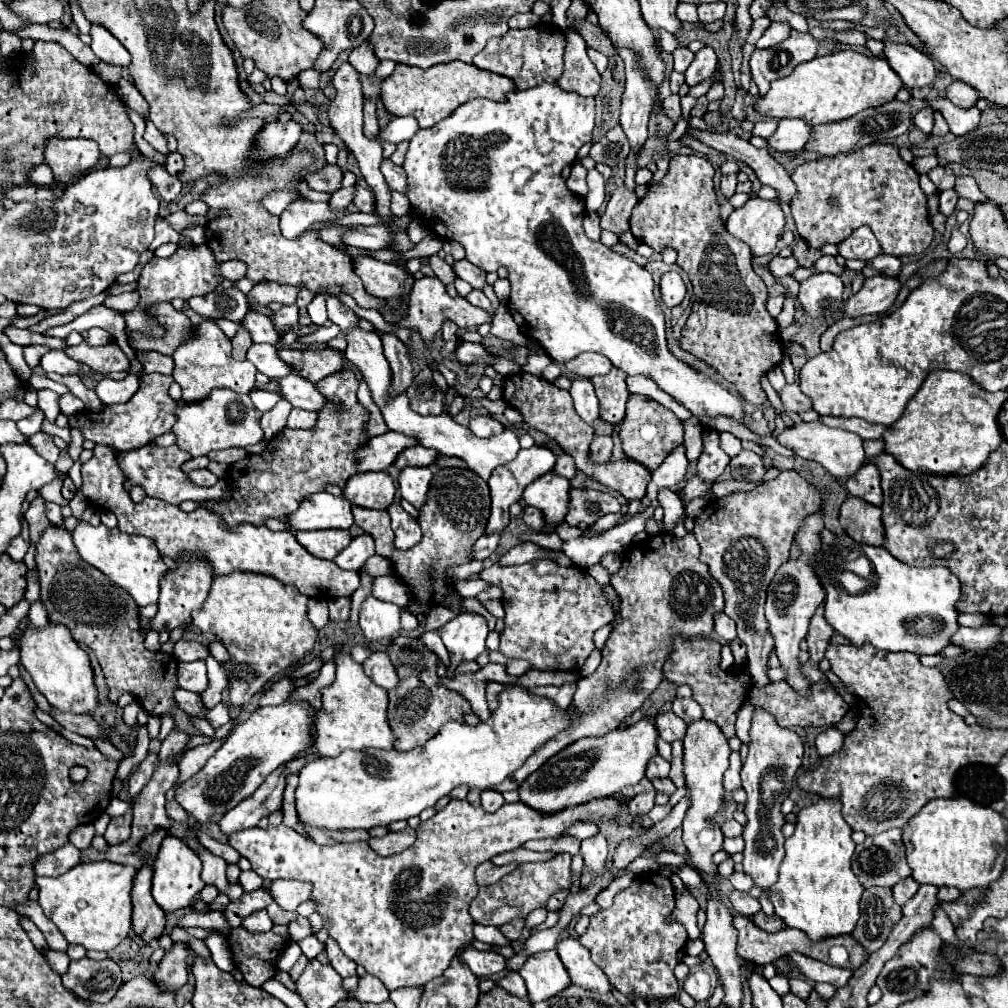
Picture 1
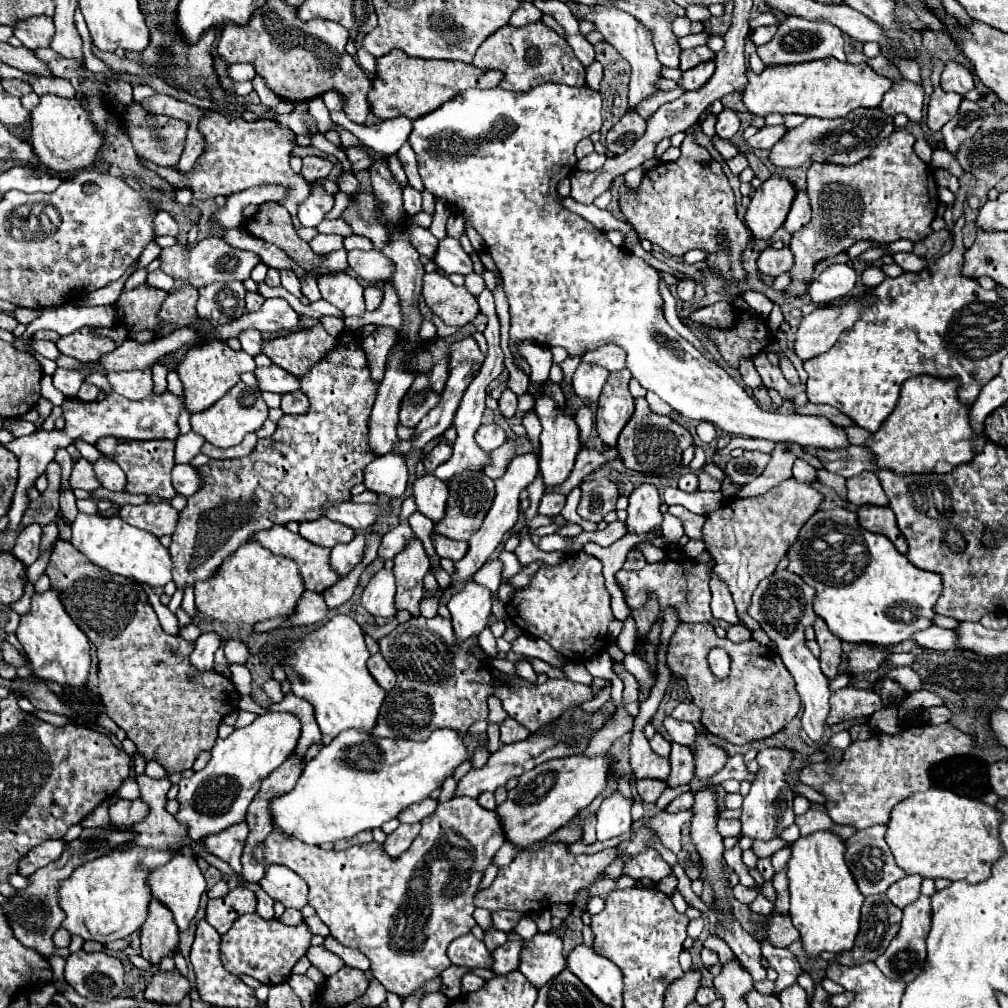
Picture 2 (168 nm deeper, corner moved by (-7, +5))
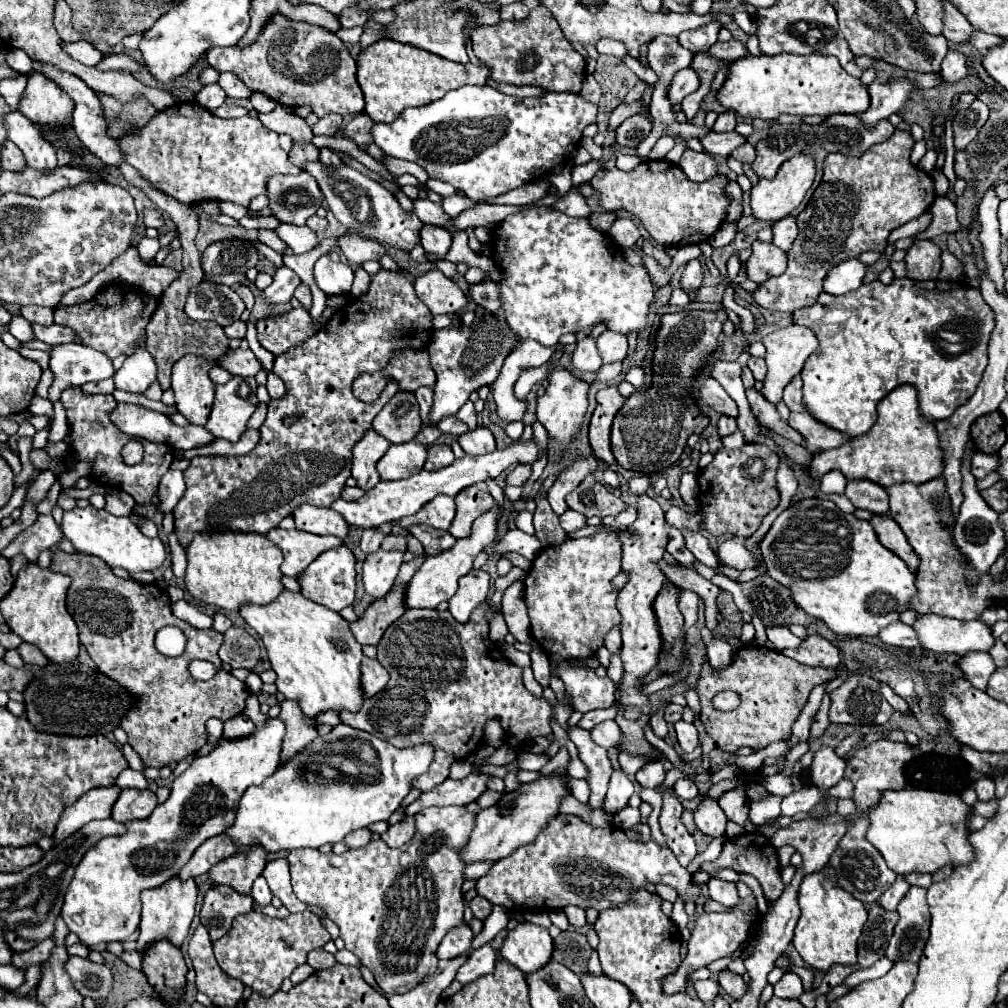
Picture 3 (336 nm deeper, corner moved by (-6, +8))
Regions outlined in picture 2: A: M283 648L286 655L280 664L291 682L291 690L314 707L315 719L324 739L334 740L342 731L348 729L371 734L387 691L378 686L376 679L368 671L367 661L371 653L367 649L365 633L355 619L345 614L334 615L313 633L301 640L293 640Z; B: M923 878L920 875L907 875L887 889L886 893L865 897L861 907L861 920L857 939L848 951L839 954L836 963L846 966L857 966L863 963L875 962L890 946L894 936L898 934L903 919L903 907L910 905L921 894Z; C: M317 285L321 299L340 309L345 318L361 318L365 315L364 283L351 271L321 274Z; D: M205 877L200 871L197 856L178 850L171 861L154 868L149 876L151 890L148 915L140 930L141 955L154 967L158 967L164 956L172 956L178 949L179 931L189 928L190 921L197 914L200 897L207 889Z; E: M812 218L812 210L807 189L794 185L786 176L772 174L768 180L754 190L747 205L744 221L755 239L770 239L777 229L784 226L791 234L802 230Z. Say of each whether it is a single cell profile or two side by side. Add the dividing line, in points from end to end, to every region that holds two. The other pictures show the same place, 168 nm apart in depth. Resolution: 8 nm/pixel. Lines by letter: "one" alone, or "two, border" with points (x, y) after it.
A: one
B: two, border (886, 894), (892, 902), (902, 909)
C: one
D: two, border (150, 898), (156, 898), (173, 915), (174, 924), (179, 930)
E: two, border (794, 185), (794, 196), (783, 222), (784, 225)

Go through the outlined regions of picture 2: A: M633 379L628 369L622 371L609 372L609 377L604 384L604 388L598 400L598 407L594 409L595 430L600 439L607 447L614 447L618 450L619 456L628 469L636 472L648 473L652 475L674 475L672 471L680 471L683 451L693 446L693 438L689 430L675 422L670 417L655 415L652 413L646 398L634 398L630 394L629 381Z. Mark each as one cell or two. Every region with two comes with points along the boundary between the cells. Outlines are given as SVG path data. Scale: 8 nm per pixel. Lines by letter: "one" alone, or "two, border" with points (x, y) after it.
A: two, border (635, 398), (633, 412), (621, 428), (616, 439), (615, 448)

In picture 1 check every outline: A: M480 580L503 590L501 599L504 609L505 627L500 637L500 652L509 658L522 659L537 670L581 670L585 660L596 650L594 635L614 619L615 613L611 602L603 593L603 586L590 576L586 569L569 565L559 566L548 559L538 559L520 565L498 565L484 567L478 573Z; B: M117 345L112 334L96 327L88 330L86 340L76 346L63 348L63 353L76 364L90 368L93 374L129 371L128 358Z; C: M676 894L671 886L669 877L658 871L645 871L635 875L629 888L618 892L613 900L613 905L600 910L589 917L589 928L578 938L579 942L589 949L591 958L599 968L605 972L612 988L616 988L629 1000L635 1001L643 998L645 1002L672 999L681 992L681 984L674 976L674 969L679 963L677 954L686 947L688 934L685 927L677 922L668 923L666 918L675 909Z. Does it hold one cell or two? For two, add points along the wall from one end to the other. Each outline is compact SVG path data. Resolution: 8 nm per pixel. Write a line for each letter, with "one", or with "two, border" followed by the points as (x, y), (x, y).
A: one
B: two, border (86, 340), (90, 345), (103, 345), (111, 341), (113, 342)
C: one

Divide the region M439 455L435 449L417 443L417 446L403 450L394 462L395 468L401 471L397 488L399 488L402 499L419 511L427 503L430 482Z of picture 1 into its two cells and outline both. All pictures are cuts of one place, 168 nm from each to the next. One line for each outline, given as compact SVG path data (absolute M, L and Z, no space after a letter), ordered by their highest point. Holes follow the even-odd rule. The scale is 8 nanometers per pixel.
M417 443L417 446L403 450L403 452L397 456L394 465L398 470L403 470L408 467L435 468L439 455L439 452L436 452L435 449L427 448Z
M408 467L400 471L397 488L399 488L402 499L420 511L423 505L427 503L434 468Z

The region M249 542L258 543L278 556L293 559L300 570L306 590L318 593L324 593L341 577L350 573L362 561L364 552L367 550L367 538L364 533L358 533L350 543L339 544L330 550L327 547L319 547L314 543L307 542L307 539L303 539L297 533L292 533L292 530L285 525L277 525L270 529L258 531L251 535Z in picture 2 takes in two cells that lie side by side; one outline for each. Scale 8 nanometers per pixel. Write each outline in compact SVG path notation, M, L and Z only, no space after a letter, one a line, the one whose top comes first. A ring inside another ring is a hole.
M277 525L270 529L258 531L251 535L249 542L258 543L278 556L293 559L297 563L304 586L308 591L324 593L326 589L329 589L341 579L338 573L332 570L332 566L330 565L331 550L329 548L319 547L318 545L314 545L314 543L307 542L307 539L303 539L297 533L292 533L292 530L288 529L285 525Z
M358 533L350 543L339 544L331 549L330 565L339 577L345 577L362 559L367 550L366 534Z

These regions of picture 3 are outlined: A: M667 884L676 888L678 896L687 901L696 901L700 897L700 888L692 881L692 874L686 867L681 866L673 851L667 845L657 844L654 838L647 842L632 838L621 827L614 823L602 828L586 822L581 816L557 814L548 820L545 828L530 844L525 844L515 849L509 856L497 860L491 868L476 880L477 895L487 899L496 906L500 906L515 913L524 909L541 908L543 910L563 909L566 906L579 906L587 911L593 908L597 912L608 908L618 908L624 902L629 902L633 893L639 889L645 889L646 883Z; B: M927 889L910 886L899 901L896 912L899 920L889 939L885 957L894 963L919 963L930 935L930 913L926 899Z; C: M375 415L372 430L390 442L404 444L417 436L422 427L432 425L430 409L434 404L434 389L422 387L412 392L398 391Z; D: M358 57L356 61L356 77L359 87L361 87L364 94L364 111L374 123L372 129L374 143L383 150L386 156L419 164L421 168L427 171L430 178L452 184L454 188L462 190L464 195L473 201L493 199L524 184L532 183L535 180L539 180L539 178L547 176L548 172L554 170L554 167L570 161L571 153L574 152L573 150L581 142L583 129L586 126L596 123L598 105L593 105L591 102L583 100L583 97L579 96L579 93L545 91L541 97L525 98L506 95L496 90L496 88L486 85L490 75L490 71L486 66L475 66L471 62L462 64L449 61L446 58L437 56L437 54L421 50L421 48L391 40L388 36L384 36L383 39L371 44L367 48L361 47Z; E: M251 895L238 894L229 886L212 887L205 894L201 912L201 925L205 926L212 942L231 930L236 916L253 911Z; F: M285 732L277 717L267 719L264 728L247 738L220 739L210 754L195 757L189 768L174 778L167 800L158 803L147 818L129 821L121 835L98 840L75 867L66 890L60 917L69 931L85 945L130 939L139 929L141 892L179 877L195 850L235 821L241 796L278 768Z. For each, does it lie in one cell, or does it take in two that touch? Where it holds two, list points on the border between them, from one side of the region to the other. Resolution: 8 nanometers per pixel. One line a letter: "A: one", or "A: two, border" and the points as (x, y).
A: one
B: one
C: two, border (415, 393), (414, 396), (419, 408), (422, 426)
D: two, border (485, 85), (465, 84), (424, 105), (409, 106), (391, 121), (374, 123)
E: one
F: one

